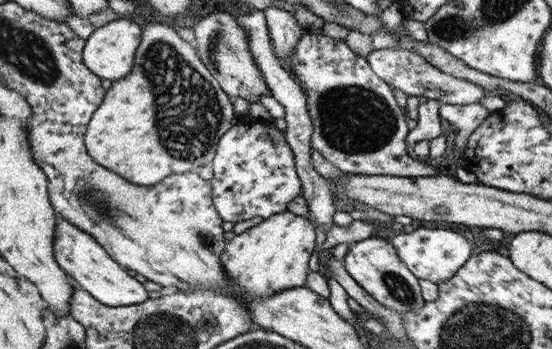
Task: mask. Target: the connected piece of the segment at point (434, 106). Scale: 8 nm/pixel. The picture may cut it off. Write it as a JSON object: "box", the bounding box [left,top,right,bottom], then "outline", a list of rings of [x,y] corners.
{"box":[405,99,444,147],"outline":[[[427,99],[426,102],[418,104],[416,126],[408,130],[405,138],[405,145],[408,147],[414,146],[414,143],[422,140],[434,139],[444,135],[444,131],[439,121],[440,102],[436,99]]]}

